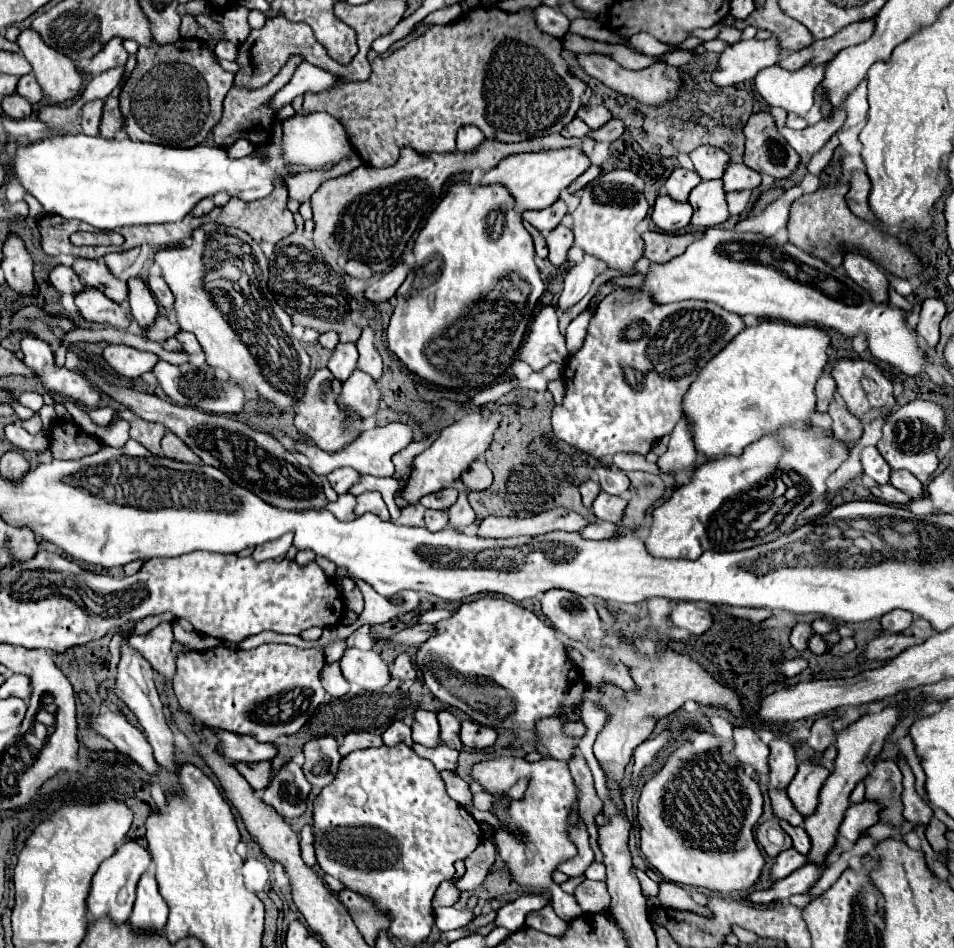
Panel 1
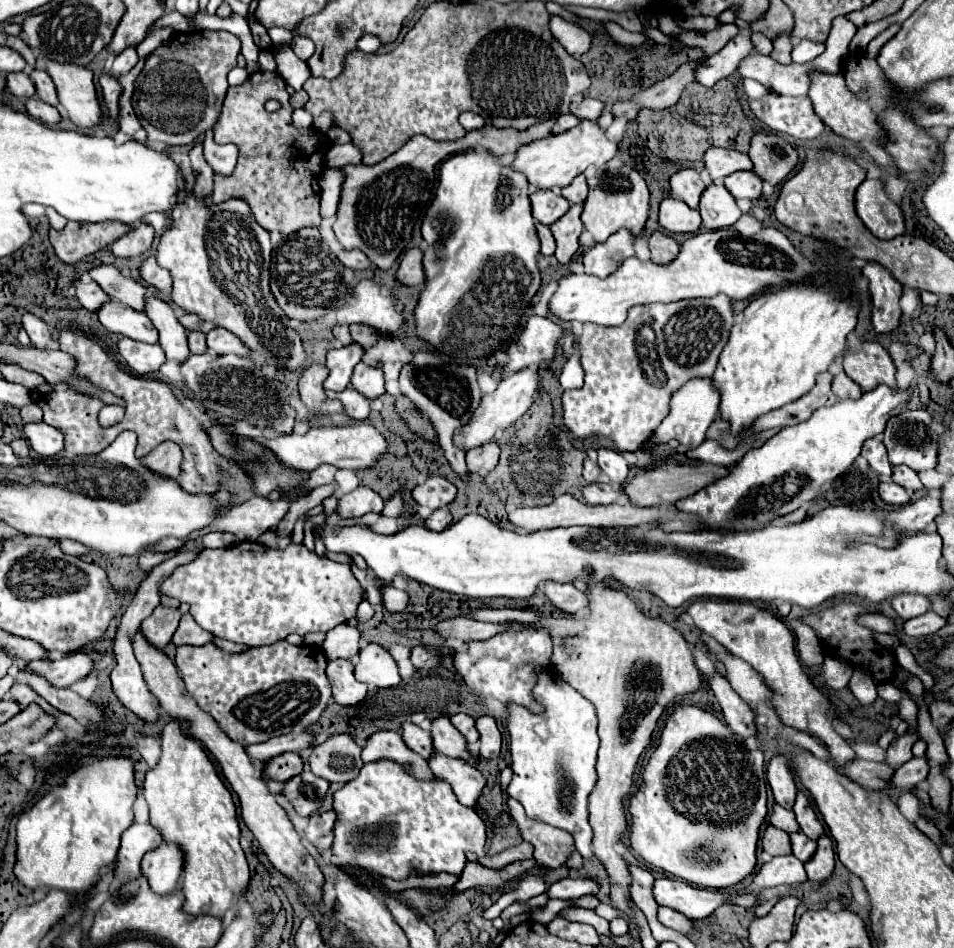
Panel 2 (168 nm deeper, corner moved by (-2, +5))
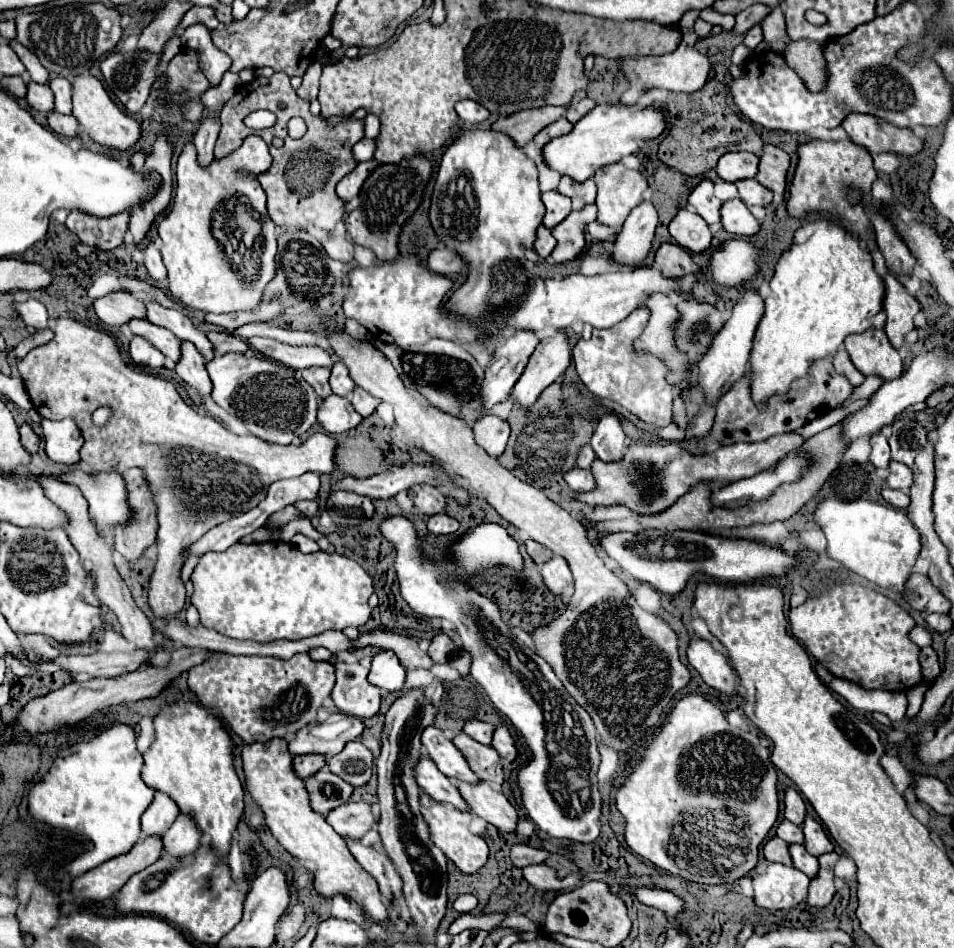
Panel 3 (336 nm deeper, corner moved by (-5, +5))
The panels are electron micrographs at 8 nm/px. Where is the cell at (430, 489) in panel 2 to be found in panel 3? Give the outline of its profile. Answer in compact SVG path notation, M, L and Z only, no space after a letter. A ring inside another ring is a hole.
M421 483L421 485L413 485L409 489L409 497L415 503L417 511L425 513L425 515L435 515L441 513L445 509L445 495L439 487Z

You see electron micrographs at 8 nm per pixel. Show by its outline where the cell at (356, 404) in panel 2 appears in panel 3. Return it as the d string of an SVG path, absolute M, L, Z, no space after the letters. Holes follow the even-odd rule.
M329 395L323 401L323 405L319 407L317 419L325 427L327 433L339 435L339 433L345 433L345 431L353 429L355 425L359 425L363 417L351 407L349 399L339 397L339 395Z

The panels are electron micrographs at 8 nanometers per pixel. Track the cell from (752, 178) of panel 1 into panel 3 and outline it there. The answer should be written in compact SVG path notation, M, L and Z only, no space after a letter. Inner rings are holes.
M739 179L739 181L735 181L735 185L737 185L737 189L739 189L741 201L743 201L747 207L751 207L751 205L761 205L761 207L765 207L765 205L771 203L773 193L771 193L767 187L763 187L759 181L755 181L755 179Z

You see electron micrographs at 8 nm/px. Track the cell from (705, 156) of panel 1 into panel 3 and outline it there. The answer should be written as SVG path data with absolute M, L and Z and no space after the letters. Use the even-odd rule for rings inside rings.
M725 153L719 157L715 171L723 181L751 179L757 173L757 159L753 153Z

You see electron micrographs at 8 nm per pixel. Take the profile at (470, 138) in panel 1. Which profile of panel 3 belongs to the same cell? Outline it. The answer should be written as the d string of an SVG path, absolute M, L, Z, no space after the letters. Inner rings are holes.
M469 99L459 101L455 105L455 111L457 111L457 115L461 117L463 123L471 123L471 125L479 125L479 123L489 119L489 111L485 107L481 107L479 103L469 101Z

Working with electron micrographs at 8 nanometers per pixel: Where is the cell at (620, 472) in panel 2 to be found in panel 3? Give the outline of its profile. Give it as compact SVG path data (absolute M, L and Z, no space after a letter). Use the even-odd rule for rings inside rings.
M607 413L601 417L591 439L591 447L605 463L619 463L619 459L623 459L625 433L615 413Z

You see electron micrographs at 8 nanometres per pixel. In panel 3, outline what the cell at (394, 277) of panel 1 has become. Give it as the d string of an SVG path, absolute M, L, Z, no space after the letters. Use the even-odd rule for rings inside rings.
M447 247L433 249L427 257L427 269L439 275L453 275L463 269L463 261L455 255L455 251L449 251Z

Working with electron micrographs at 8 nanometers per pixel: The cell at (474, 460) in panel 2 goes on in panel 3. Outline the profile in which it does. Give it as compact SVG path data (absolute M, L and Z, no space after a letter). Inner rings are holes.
M483 415L483 419L473 425L473 433L475 443L479 443L481 449L485 449L491 457L499 457L509 439L509 425L495 415Z

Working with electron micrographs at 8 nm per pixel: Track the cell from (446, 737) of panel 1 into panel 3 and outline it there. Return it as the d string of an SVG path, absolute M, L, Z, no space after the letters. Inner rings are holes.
M473 719L473 721L467 721L467 723L465 723L463 731L465 731L469 737L473 737L475 741L479 741L479 743L483 743L483 745L489 745L489 743L491 743L491 735L493 735L493 725Z

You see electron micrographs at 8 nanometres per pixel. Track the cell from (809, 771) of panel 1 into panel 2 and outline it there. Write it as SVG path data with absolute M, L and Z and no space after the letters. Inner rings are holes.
M798 793L796 803L794 803L794 813L796 813L796 821L800 823L800 831L808 839L816 841L818 837L824 835L824 827L818 821L818 817L816 817L816 813L814 813L814 809L812 809L812 805L804 793Z

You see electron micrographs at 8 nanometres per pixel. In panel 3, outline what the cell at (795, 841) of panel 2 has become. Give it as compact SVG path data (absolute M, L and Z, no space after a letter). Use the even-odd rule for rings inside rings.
M791 843L789 845L789 853L793 857L793 865L803 871L807 877L815 877L817 875L817 869L819 869L819 863L817 863L817 857L809 855L805 845L801 843Z

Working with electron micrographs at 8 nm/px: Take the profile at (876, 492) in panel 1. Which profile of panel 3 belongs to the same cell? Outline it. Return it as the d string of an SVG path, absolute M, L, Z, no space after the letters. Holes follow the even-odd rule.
M883 487L883 493L881 493L881 495L883 495L883 499L885 499L889 505L893 505L893 507L897 507L897 509L907 509L907 507L909 507L909 495L903 493L903 491Z

